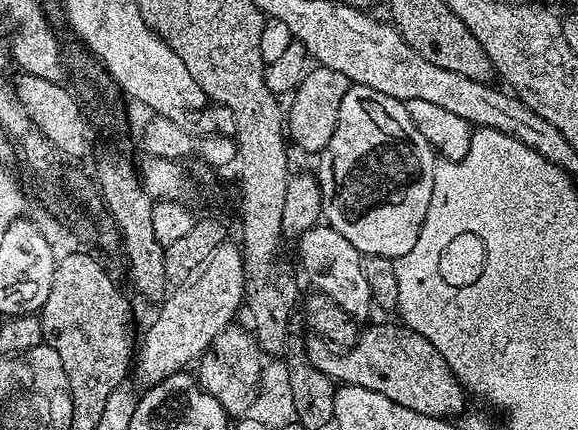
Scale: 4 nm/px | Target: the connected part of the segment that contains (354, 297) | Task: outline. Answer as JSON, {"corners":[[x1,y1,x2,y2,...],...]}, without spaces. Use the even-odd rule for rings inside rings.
{"corners":[[317,223,300,234,298,244,300,244,300,261,314,277,317,290,336,301,353,317,353,320,362,321,366,318,374,302,366,275,362,272,364,257,354,247,354,243,350,243,346,235,340,235,327,223]]}

